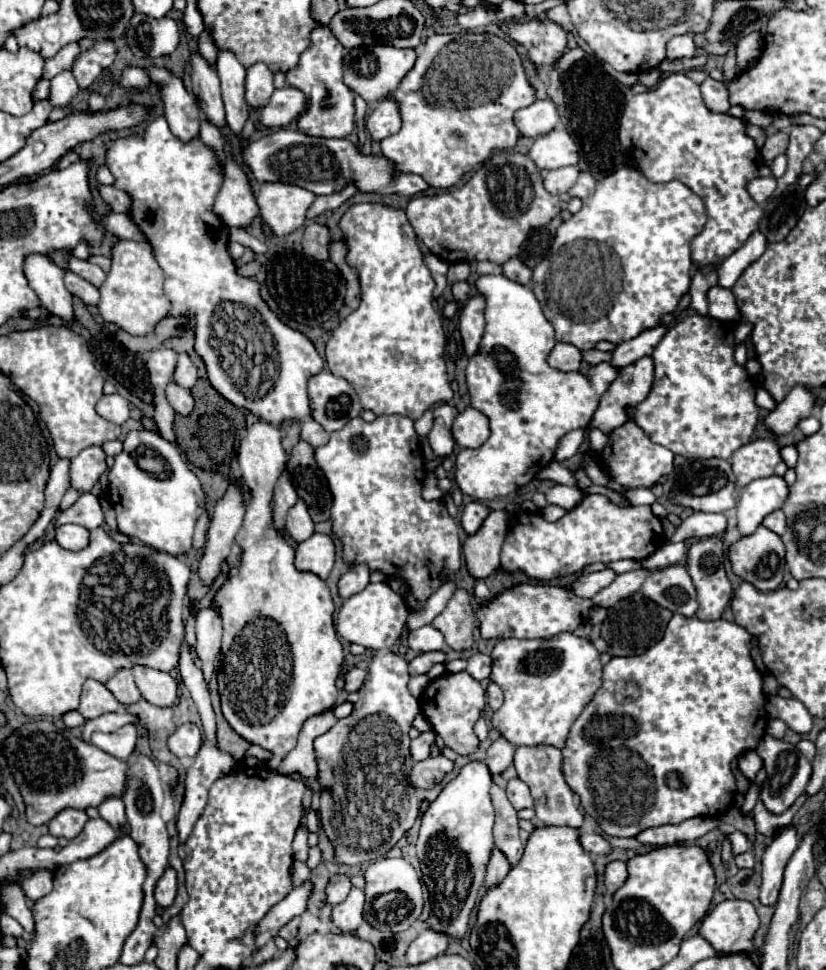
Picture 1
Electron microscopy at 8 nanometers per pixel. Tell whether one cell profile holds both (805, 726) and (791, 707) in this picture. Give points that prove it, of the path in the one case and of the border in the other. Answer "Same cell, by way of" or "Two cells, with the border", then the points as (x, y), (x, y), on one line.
Same cell, by way of (803, 720)

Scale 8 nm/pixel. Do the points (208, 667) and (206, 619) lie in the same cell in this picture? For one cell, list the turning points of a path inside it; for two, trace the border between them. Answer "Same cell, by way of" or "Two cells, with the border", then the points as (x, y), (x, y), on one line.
Same cell, by way of (208, 643)

